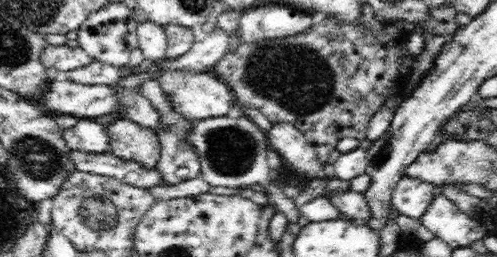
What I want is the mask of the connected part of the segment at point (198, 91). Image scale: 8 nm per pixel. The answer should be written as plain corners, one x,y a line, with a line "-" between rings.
169,71
163,73
158,80
163,93
169,100
169,105
176,113
183,115
192,122
217,116
225,116
234,104
233,91
229,85
219,80
210,71
188,73
183,71

